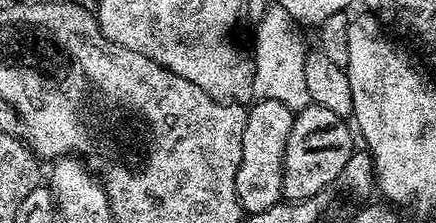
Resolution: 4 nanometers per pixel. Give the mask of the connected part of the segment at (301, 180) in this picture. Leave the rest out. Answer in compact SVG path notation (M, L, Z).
M311 104L295 113L292 132L288 132L288 144L284 148L282 196L285 201L299 202L311 198L341 179L344 164L348 164L356 152L355 135L352 130L350 135L349 129L347 119L336 116L336 112L329 108Z

